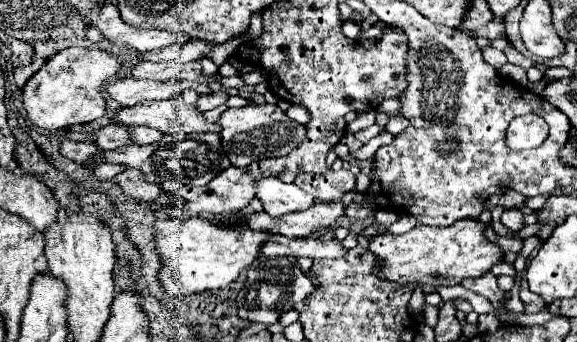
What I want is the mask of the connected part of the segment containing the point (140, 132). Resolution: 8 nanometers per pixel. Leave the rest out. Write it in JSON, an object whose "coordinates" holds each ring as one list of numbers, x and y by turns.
{"coordinates":[[136,126,132,128,132,140,134,144,152,144,156,140,162,140,162,132,156,130,156,128,150,128,150,126]]}

